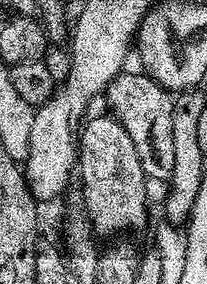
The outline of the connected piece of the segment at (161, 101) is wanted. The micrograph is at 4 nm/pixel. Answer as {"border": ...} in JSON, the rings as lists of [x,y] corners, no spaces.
{"border":[[[130,69],[123,70],[107,85],[104,100],[109,114],[128,129],[128,137],[132,137],[132,145],[136,145],[136,154],[140,156],[140,165],[144,169],[147,180],[162,179],[169,181],[172,169],[176,169],[176,156],[172,142],[172,109],[174,95],[159,85],[149,74],[133,75]]]}

